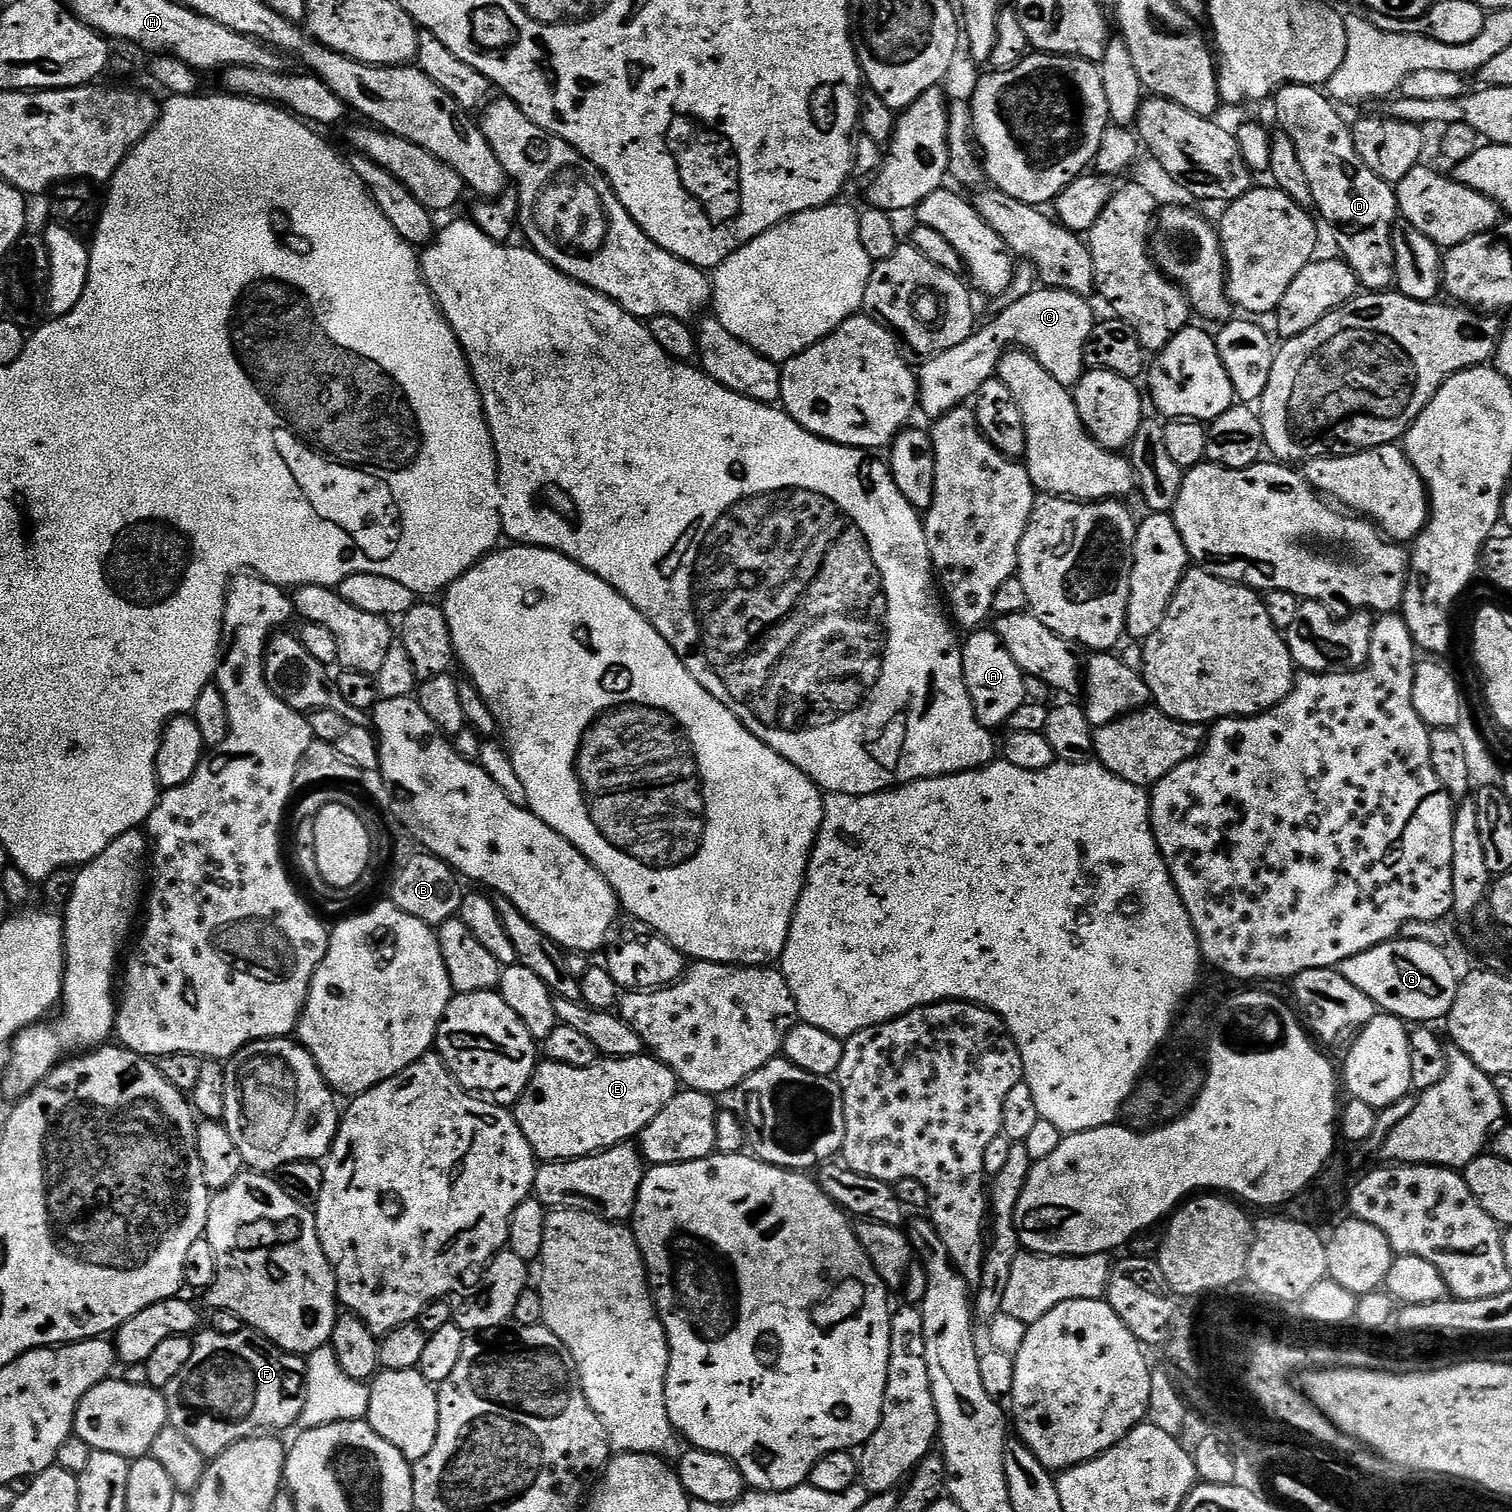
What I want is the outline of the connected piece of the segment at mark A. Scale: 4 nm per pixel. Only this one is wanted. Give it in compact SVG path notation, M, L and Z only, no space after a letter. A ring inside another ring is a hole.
M976 630L971 633L969 640L963 641L962 647L962 670L964 671L964 681L968 687L968 693L972 699L972 705L976 711L976 720L983 728L996 730L996 727L1007 725L1010 714L1014 714L1014 710L1018 710L1018 706L1022 706L1026 699L1024 695L1024 671L1018 666L1018 662L1014 662L1014 658L1010 658L1010 650L1006 650L1006 646L1002 646L1002 638L998 638L998 634L994 630Z

